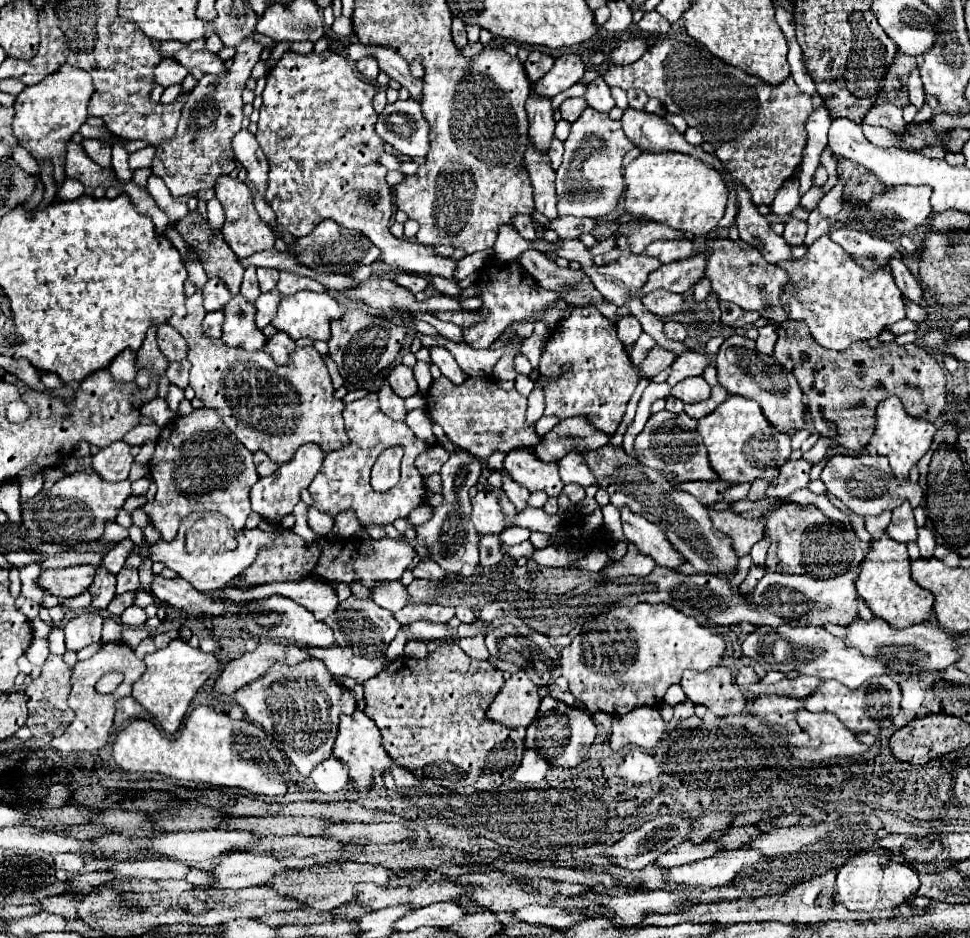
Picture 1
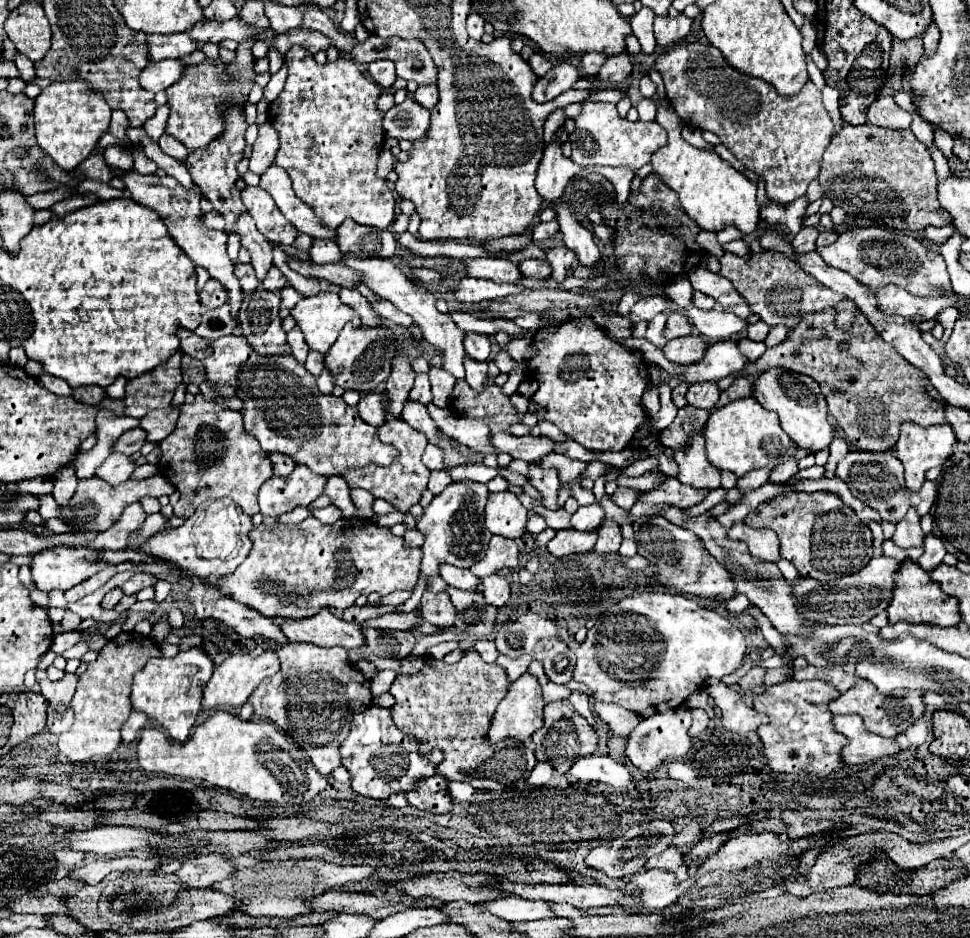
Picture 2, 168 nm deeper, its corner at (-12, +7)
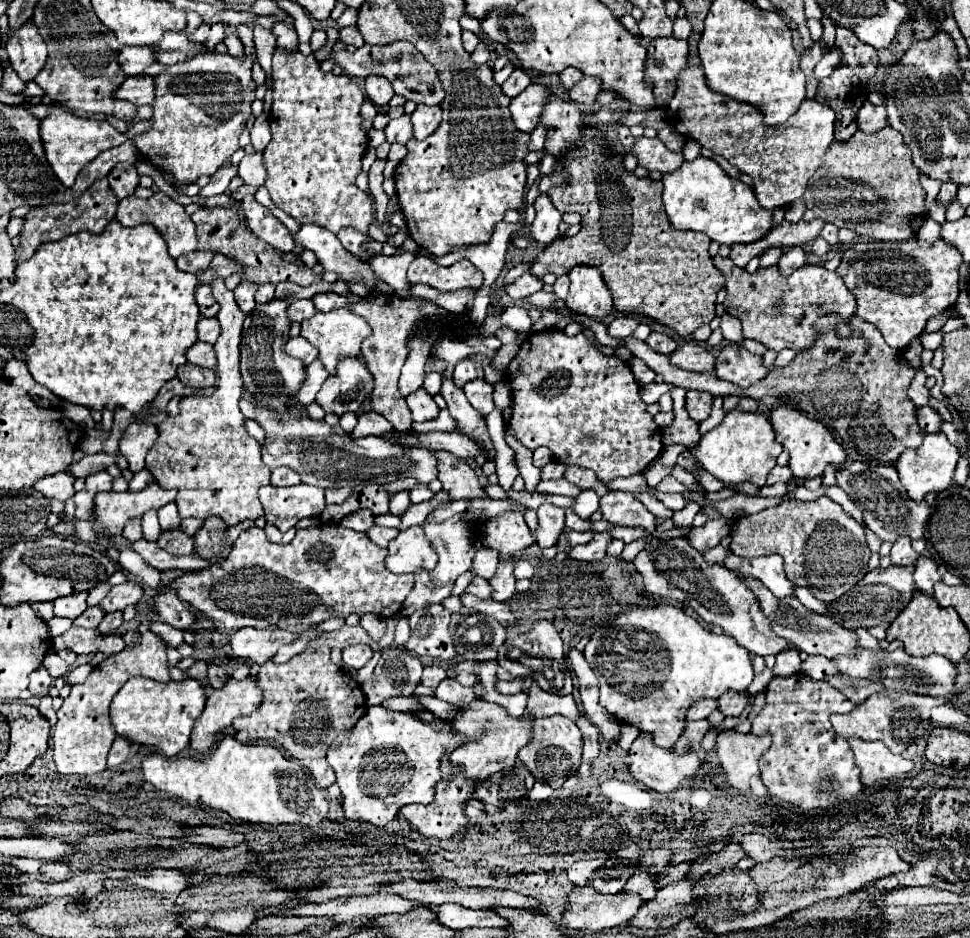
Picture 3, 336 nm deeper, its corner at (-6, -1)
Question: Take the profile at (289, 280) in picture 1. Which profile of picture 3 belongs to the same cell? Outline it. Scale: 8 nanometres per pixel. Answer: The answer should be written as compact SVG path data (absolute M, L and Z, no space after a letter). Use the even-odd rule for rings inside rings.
M323 292L323 294L315 294L313 304L317 306L317 310L333 310L333 308L343 308L347 304L347 300L335 292Z

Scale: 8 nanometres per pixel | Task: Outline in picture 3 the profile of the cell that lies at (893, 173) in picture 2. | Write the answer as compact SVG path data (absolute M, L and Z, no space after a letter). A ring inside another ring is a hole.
M883 128L875 134L865 134L859 130L845 142L835 140L823 156L823 164L809 180L803 200L807 208L811 208L821 220L835 224L837 228L845 226L865 238L883 242L911 240L925 220L923 216L915 216L915 206L925 204L925 192L921 186L919 170L911 162L909 146L903 142L903 136L893 128Z

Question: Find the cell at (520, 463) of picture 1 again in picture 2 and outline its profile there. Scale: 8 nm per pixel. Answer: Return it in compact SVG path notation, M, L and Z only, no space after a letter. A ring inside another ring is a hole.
M531 464L529 470L531 470L529 482L539 490L541 498L543 498L543 506L547 510L559 510L561 506L557 502L557 490L559 490L561 482L557 478L557 472L555 470L543 470L537 464Z

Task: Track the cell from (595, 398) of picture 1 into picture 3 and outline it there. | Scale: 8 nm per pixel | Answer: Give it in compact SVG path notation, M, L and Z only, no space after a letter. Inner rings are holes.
M561 330L529 334L509 364L507 374L513 388L513 412L509 422L515 430L515 438L531 450L547 446L557 462L591 468L601 482L643 472L663 450L661 430L647 412L647 404L639 398L639 384L631 368L623 360L603 354L585 334L567 336Z

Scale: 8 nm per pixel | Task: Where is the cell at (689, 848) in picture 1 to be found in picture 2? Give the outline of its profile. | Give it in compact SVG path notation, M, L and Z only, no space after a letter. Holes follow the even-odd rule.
M669 846L665 852L653 856L647 860L645 864L647 870L653 870L653 868L661 868L661 870L669 870L677 876L677 880L683 880L689 876L687 872L687 866L685 866L685 860L683 860L683 854L675 848L675 846Z

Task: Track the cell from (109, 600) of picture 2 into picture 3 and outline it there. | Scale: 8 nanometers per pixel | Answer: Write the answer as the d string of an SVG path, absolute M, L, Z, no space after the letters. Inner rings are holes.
M91 606L79 618L75 618L73 624L75 626L83 626L83 628L97 628L101 624L103 616L105 616L105 612L101 610L101 606Z

